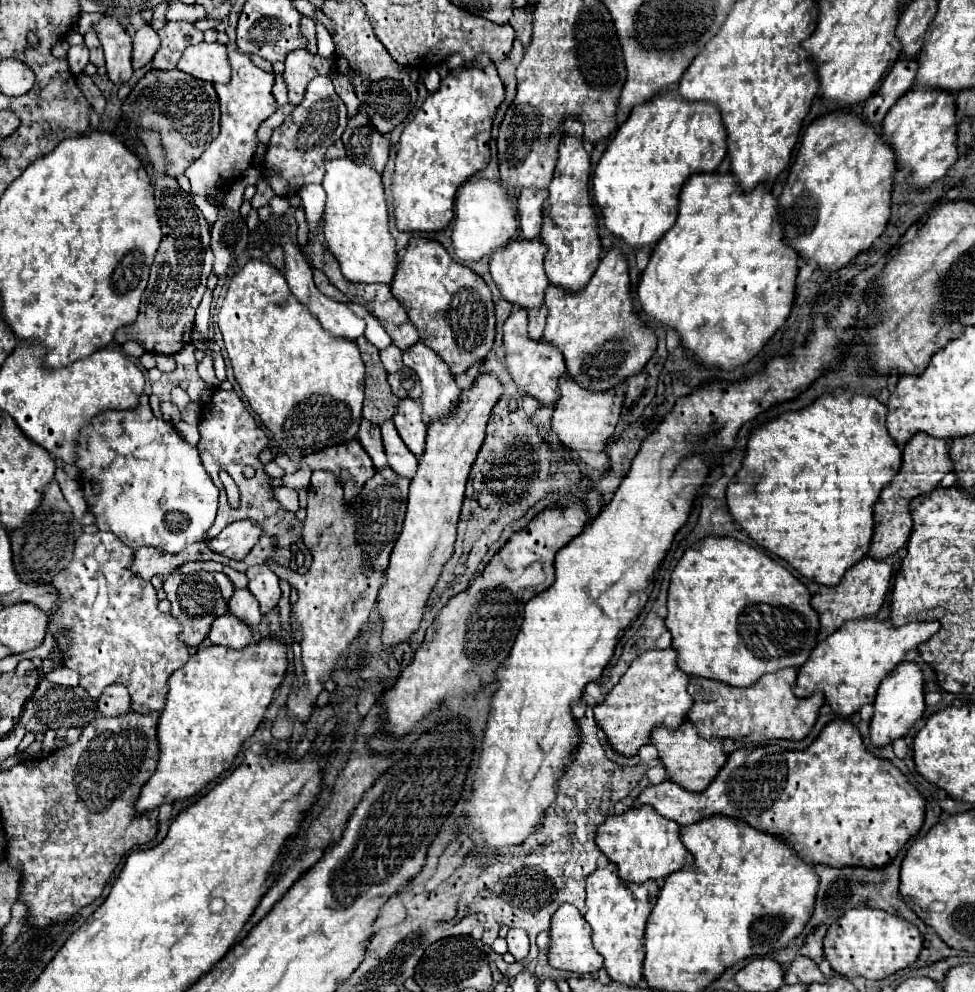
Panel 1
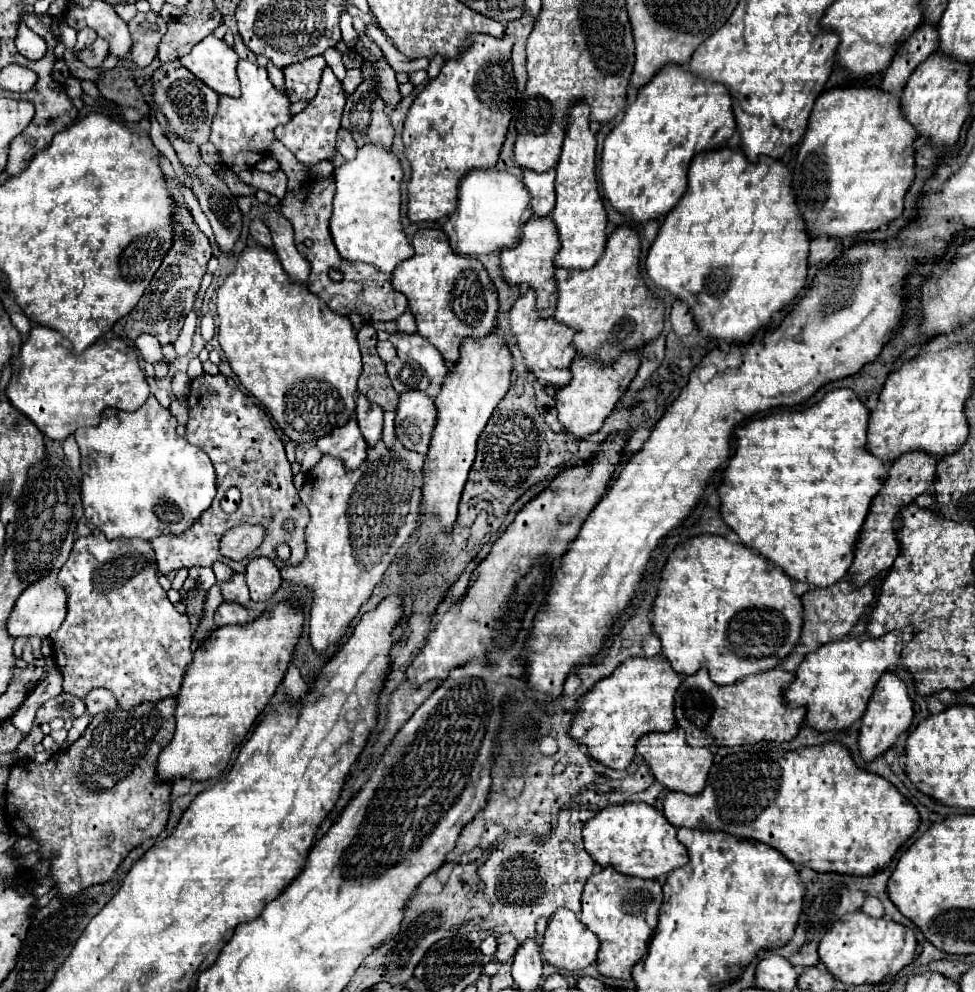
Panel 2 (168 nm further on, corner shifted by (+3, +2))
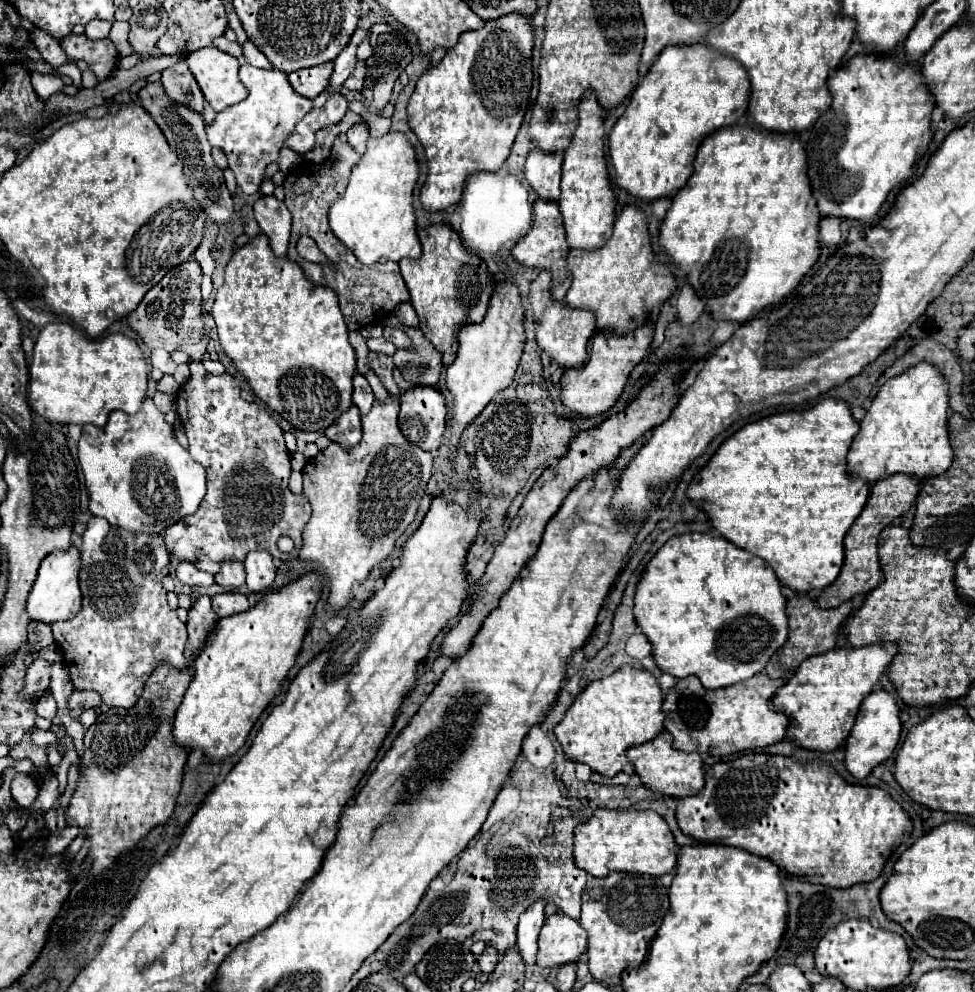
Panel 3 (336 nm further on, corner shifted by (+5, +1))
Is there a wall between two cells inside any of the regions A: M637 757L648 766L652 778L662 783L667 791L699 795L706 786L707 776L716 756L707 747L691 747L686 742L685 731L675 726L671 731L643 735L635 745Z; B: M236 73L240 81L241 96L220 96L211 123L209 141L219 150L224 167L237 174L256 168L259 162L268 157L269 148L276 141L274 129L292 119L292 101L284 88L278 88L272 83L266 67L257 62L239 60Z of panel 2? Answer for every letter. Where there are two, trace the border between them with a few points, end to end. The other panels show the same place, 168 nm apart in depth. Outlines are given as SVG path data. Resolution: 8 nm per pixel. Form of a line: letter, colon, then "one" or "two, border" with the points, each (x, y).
A: one
B: one

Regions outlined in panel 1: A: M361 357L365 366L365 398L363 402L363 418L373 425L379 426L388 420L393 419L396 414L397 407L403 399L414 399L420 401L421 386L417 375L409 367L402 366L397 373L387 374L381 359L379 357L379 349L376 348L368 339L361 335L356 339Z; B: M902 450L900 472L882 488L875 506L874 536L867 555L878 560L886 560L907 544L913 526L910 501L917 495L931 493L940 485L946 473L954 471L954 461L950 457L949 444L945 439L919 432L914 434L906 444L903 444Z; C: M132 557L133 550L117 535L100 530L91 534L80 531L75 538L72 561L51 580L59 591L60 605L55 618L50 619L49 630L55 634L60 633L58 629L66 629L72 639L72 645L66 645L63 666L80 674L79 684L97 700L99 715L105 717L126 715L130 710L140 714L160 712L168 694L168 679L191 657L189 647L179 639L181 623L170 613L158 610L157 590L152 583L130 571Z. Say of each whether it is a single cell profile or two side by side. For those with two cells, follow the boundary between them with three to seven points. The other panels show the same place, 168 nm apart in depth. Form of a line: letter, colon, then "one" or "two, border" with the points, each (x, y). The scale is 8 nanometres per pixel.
A: two, border (387, 374), (386, 379), (389, 387), (400, 400)
B: one
C: two, border (97, 700), (110, 684), (117, 682), (128, 691), (131, 709)

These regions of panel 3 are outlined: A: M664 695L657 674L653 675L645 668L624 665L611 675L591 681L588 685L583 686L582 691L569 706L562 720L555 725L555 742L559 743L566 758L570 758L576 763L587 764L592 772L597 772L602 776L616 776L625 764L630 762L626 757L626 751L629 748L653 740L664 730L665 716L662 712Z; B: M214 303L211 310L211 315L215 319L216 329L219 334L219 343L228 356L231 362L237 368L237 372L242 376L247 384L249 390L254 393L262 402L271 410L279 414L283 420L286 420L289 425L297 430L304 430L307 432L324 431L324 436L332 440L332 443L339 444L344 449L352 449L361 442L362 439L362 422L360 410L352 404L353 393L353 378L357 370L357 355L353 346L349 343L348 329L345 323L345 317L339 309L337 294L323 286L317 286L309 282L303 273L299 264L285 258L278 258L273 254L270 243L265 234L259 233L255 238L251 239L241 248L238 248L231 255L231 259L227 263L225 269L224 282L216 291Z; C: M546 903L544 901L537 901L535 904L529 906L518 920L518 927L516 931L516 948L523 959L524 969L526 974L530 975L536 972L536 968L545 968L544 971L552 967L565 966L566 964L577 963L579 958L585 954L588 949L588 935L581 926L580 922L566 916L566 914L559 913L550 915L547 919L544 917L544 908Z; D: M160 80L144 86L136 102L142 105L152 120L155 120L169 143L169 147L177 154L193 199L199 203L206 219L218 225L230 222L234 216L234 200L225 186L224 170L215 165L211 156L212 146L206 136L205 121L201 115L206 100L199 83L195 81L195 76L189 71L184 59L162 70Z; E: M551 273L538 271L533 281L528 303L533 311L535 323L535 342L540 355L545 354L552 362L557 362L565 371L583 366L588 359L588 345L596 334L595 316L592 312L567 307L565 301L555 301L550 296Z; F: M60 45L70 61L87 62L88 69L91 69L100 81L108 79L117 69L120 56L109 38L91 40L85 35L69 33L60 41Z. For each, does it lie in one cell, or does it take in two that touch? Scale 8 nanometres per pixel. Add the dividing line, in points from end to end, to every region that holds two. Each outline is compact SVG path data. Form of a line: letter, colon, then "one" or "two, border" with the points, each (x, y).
A: one
B: two, border (352, 404), (338, 417), (324, 431)
C: two, border (545, 918), (537, 937), (536, 967)
D: two, border (161, 81), (162, 88), (172, 101), (188, 106), (200, 115)
E: one
F: one

